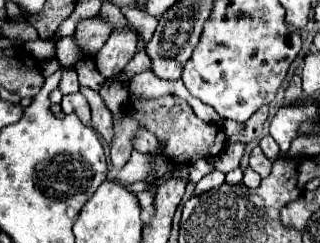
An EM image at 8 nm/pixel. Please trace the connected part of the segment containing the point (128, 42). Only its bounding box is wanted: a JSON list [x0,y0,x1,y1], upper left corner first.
[96,27,138,77]

